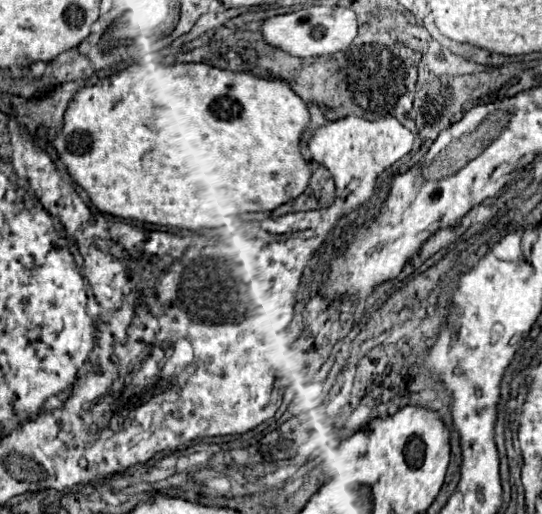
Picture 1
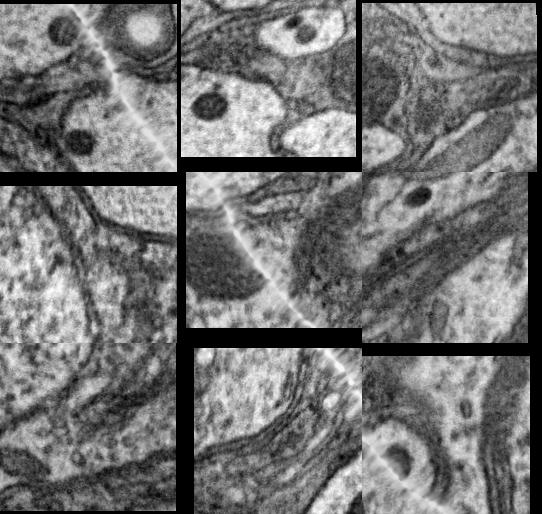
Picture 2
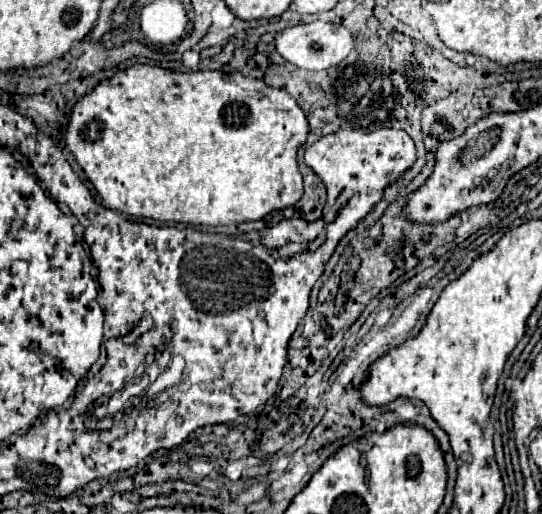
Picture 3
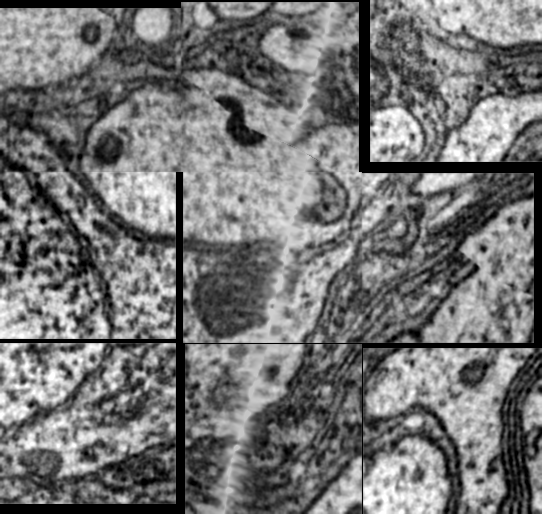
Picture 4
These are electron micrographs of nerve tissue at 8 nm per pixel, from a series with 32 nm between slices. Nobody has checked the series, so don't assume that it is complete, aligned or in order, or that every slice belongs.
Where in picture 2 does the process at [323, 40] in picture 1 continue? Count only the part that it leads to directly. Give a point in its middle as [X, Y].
[302, 34]

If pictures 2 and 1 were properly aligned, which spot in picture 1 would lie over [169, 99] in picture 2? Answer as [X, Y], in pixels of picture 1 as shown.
[176, 85]

